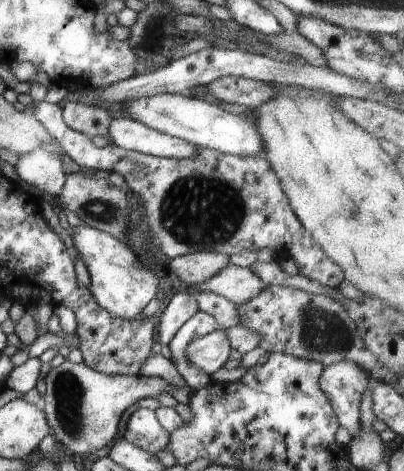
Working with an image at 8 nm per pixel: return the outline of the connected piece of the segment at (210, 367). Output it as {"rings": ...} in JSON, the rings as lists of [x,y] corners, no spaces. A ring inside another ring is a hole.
{"rings":[[[218,327],[212,333],[192,341],[187,347],[186,355],[192,365],[211,376],[224,367],[230,350],[227,329]]]}

